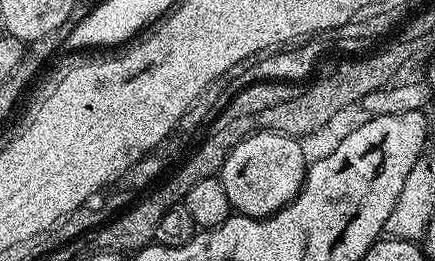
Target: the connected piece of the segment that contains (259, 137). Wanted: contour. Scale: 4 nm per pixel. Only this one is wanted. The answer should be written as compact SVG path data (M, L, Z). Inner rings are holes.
M260 131L235 142L228 149L223 168L217 176L236 214L267 217L278 209L284 209L297 196L303 188L308 164L296 138L286 137L283 133Z

